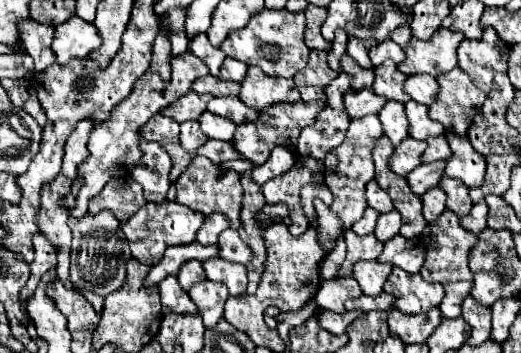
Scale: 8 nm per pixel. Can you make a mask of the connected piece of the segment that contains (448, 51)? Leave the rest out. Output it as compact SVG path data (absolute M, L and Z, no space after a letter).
M440 27L436 35L428 41L412 37L412 41L404 47L406 59L398 65L398 69L406 75L428 73L432 77L442 75L456 65L456 49L462 43L462 33Z

